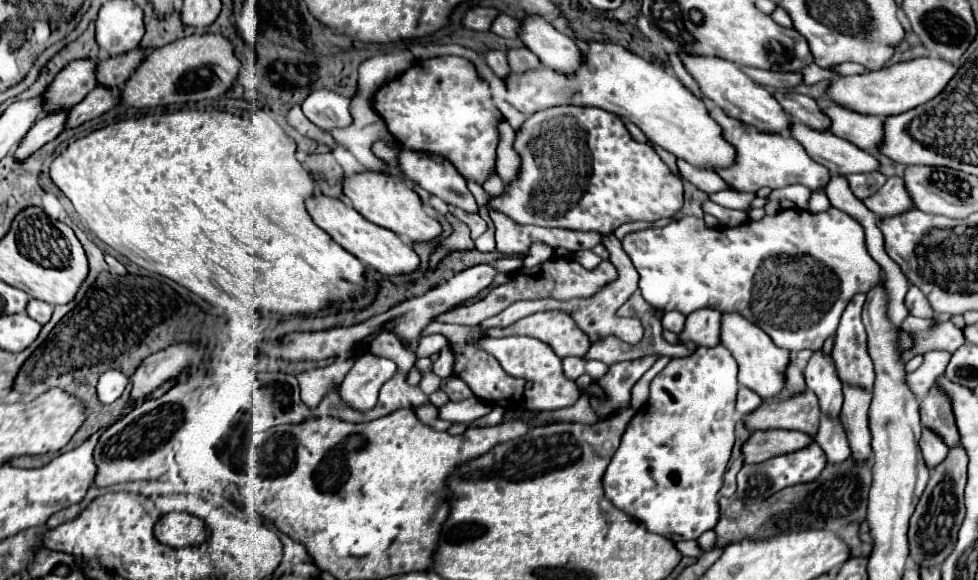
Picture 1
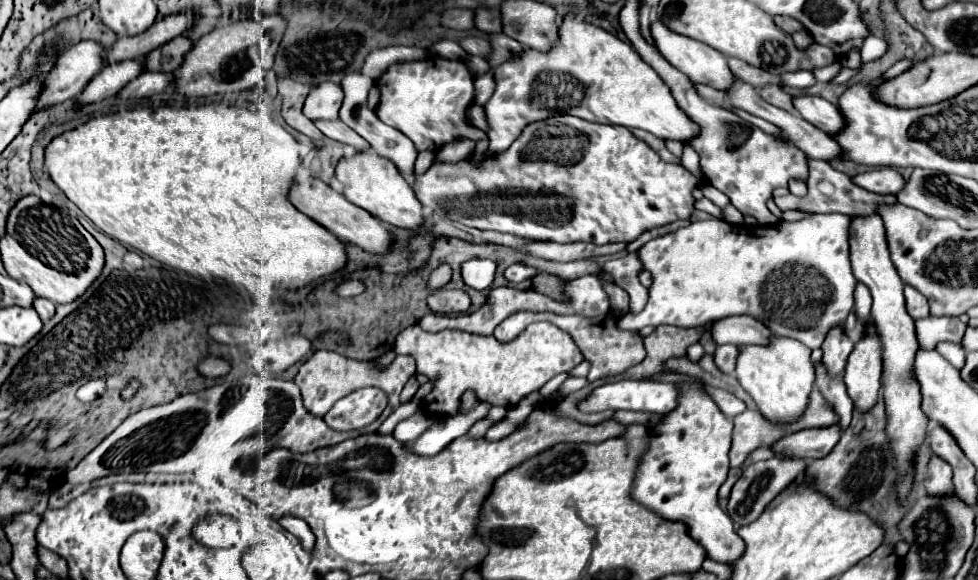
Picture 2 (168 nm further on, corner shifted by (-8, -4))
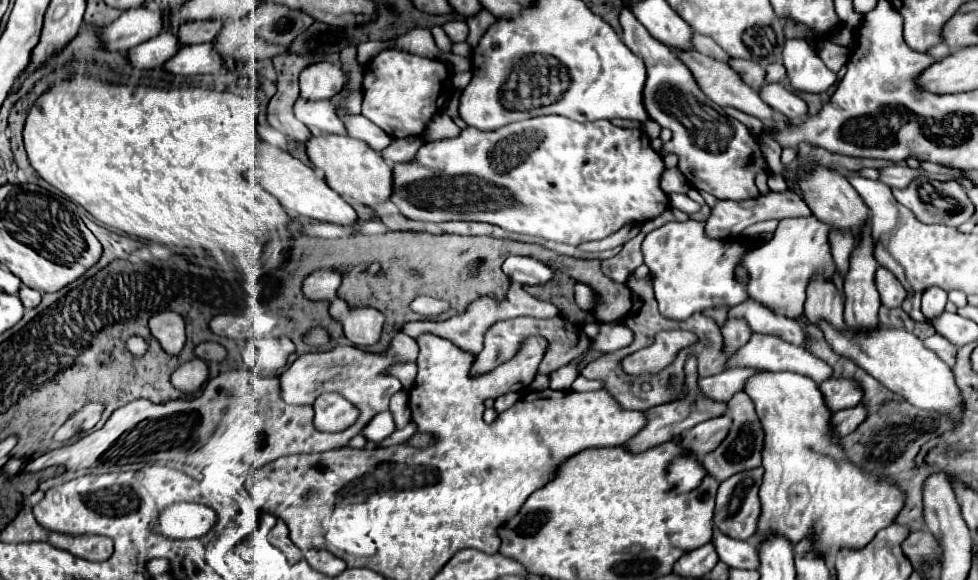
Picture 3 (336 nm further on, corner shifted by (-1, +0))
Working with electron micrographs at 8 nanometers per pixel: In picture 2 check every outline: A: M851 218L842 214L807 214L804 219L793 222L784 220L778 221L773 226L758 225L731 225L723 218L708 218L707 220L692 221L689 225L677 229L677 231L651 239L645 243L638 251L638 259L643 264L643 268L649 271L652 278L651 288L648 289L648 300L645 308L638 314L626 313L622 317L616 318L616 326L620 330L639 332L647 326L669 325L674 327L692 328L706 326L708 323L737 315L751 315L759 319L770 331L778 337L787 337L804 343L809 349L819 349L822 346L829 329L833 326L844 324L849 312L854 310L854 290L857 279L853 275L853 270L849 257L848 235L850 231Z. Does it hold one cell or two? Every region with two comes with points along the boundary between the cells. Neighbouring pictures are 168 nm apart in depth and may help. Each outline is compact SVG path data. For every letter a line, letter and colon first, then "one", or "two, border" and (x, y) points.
A: one

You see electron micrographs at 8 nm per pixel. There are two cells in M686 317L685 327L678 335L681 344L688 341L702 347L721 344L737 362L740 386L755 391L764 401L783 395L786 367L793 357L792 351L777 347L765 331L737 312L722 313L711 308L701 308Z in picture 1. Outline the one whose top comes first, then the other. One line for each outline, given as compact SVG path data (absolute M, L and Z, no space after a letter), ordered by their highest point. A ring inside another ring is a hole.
M701 308L689 313L684 323L685 327L678 335L680 343L686 344L690 341L702 347L720 344L722 314L711 308Z
M737 312L722 314L720 344L728 349L737 362L740 386L755 391L764 401L783 395L786 367L793 357L792 351L777 347L765 331Z

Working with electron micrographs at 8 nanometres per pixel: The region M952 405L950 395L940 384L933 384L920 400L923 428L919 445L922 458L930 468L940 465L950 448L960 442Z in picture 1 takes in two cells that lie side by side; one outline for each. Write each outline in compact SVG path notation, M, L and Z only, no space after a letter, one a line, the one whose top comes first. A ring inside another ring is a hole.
M933 384L926 395L920 400L920 420L924 428L939 434L946 446L957 446L960 433L952 407L952 399L944 387Z
M924 427L920 435L919 445L922 458L925 458L925 463L930 468L940 465L941 461L945 459L947 452L950 450L950 447L942 442L942 438L939 434L934 434L932 430Z

